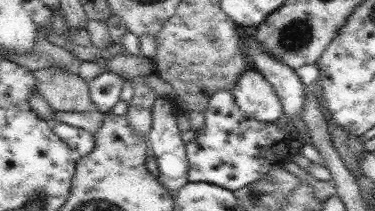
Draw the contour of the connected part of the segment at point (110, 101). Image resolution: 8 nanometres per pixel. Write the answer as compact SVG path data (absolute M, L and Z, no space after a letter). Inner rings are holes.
M101 71L92 80L87 81L89 98L94 104L94 110L103 114L109 112L120 101L120 94L125 82L125 77L119 77L117 73Z

